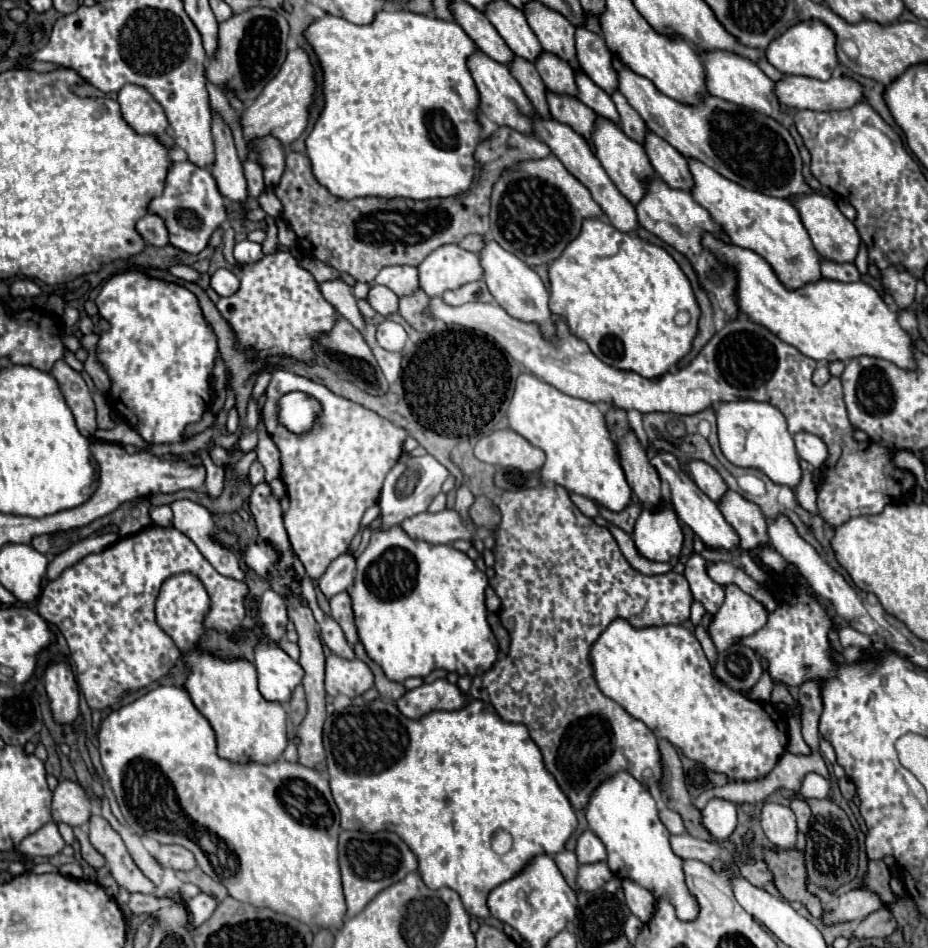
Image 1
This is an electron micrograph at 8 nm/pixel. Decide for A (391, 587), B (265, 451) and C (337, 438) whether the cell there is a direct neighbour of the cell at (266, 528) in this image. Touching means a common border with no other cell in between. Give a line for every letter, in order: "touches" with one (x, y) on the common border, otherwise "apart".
A: apart
B: touches (272, 490)
C: touches (289, 538)

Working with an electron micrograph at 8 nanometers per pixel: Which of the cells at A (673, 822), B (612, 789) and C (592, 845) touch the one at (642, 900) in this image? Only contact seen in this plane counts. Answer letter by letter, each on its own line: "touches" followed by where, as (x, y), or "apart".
A: apart
B: touches (641, 886)
C: apart

